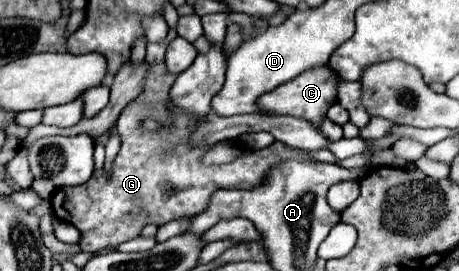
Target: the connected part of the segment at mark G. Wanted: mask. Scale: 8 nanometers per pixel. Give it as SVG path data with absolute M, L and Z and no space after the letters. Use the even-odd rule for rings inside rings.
M170 29L166 39L160 43L148 43L146 61L152 65L150 75L146 77L144 93L138 95L118 117L116 133L122 139L120 153L114 161L110 177L104 169L94 171L88 183L76 187L62 187L52 197L52 209L58 219L72 223L82 238L79 242L83 252L98 254L106 249L116 249L120 243L134 239L140 235L146 223L164 225L172 219L188 219L194 217L208 207L208 199L218 189L252 189L264 179L264 171L268 171L274 163L284 159L300 159L310 161L310 157L302 151L286 149L284 143L276 141L274 145L252 151L250 155L242 155L228 165L202 165L200 159L210 147L192 149L188 147L188 135L196 127L200 119L190 115L174 115L170 117L166 111L168 91L176 79L176 75L168 73L164 67L164 53L168 43L176 37L176 31ZM144 119L156 119L160 123L158 131L144 131Z

